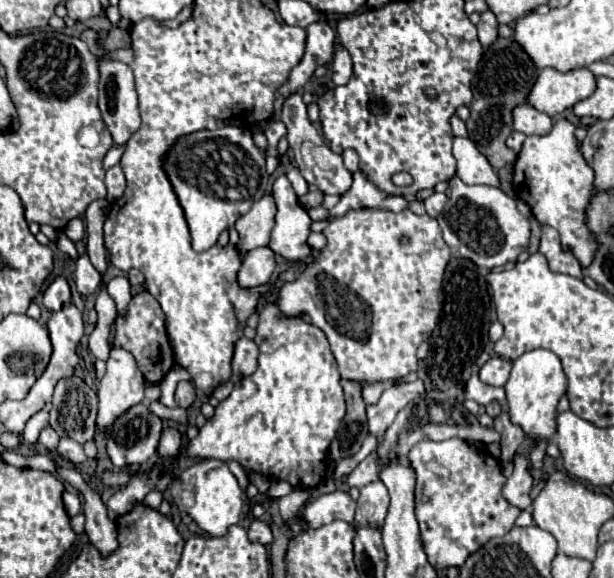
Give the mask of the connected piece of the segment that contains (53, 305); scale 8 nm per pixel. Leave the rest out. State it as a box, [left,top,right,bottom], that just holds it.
[44,278,70,312]

